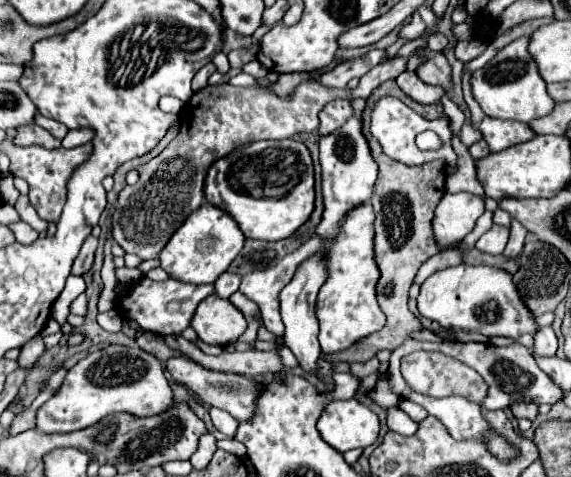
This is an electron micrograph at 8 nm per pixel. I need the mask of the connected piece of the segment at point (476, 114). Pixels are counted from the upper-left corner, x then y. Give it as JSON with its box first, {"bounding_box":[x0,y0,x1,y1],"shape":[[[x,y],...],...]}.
{"bounding_box":[462,73,485,128],"shape":[[[462,73],[462,86],[465,102],[467,103],[468,108],[471,112],[471,125],[477,128],[481,121],[483,120],[483,118],[485,117],[485,114],[480,108],[477,101],[474,99],[473,94],[471,92],[471,76],[471,73]]]}

